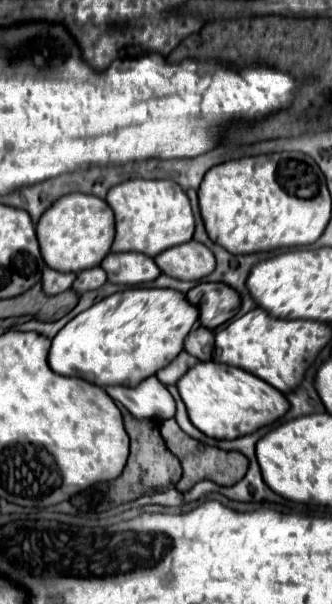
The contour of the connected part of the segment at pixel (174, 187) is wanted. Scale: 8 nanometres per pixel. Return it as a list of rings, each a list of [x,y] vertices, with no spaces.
[[[127,180],[113,186],[107,194],[107,204],[111,204],[117,222],[117,236],[113,242],[113,252],[141,252],[147,256],[157,256],[159,252],[185,244],[193,238],[195,218],[191,204],[183,188],[173,180]]]

